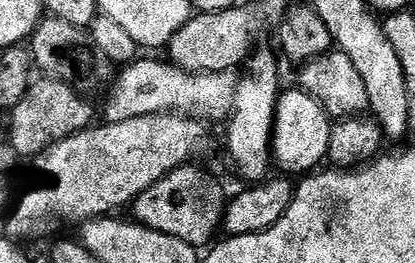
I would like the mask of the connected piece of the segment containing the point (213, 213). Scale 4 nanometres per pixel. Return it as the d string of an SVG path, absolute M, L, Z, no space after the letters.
M192 163L183 165L147 189L132 202L131 216L148 229L182 238L187 245L211 246L217 240L216 232L219 234L224 224L226 196L223 187L206 170L196 167Z

